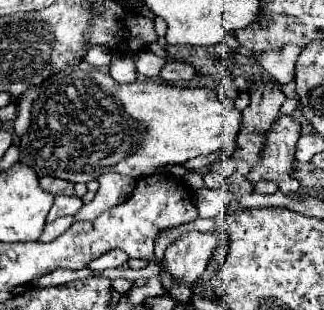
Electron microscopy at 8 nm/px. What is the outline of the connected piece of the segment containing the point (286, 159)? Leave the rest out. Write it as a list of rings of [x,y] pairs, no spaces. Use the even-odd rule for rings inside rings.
[[[280,114],[272,132],[268,134],[266,152],[258,164],[248,172],[246,180],[256,184],[260,180],[272,180],[278,184],[278,190],[292,194],[300,190],[298,180],[292,176],[294,164],[294,146],[300,138],[300,124],[286,114]]]

